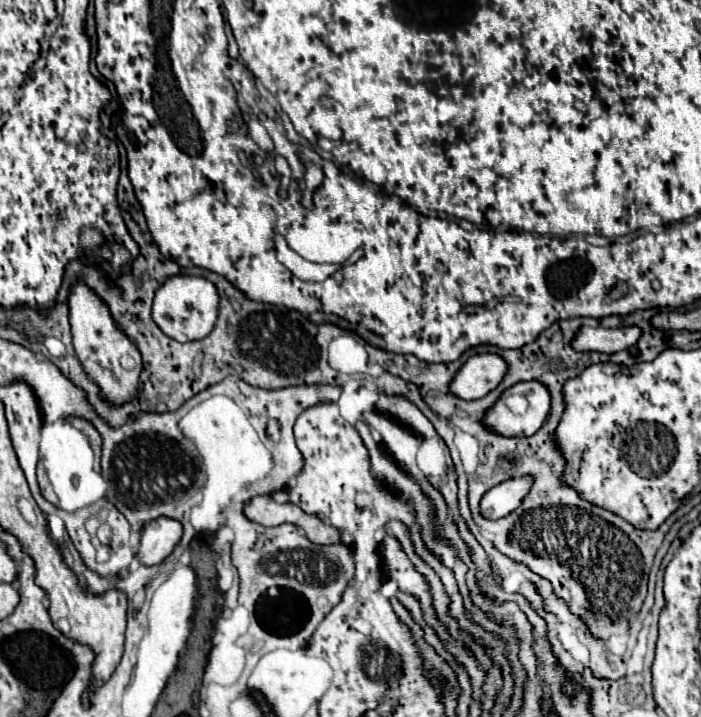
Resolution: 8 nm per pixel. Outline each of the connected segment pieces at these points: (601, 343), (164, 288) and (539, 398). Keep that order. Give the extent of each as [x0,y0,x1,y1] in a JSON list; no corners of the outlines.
[[572,326,642,354],[152,276,220,342],[484,380,550,436]]

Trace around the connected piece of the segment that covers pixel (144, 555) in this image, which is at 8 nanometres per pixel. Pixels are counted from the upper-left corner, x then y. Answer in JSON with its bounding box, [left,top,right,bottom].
[138,516,182,564]

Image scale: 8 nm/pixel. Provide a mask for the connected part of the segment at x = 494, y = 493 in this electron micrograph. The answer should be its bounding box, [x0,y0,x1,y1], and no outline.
[480,476,534,520]

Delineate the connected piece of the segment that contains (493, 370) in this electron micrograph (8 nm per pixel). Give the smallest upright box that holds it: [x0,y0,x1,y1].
[450,354,508,400]

